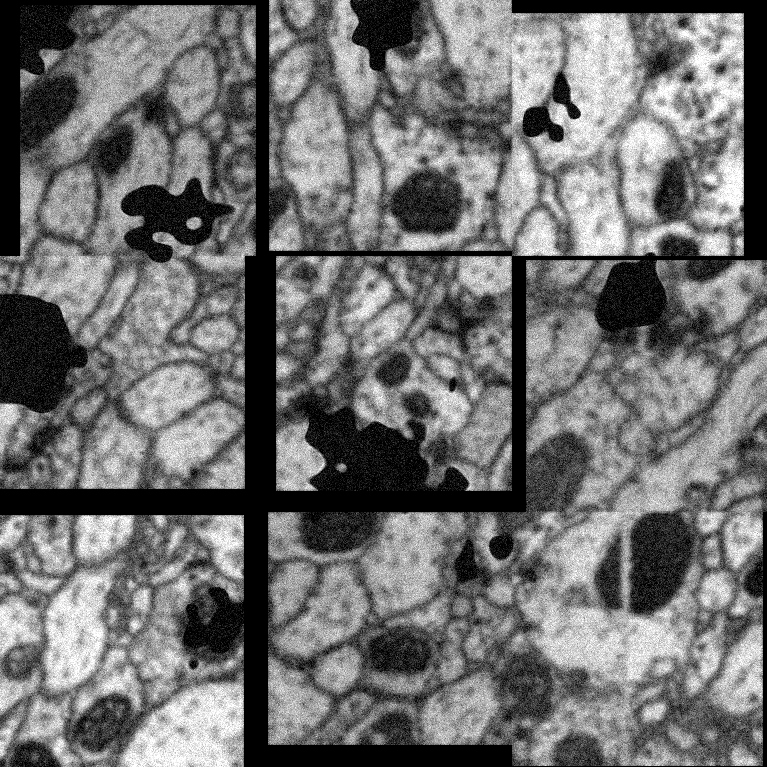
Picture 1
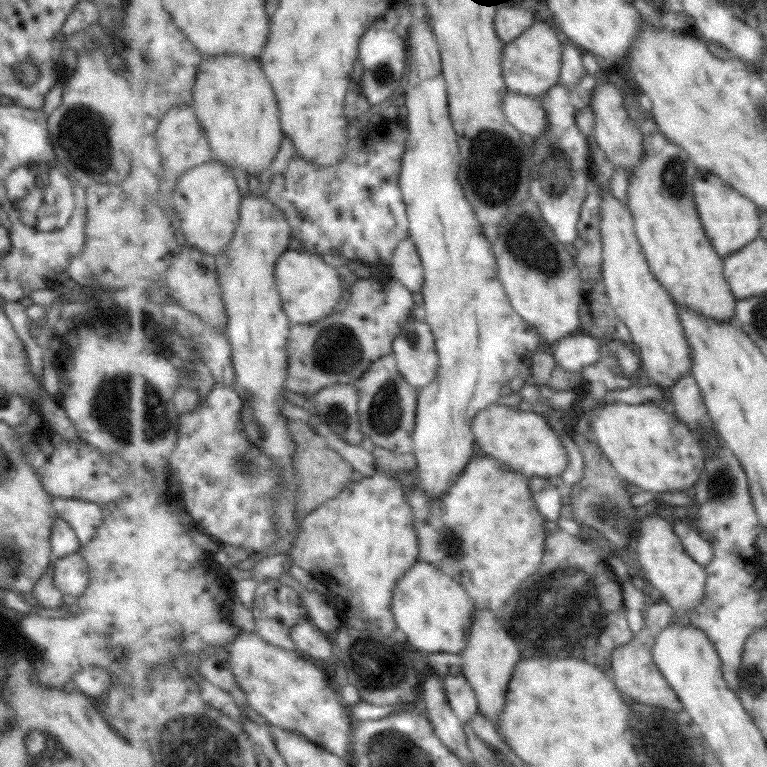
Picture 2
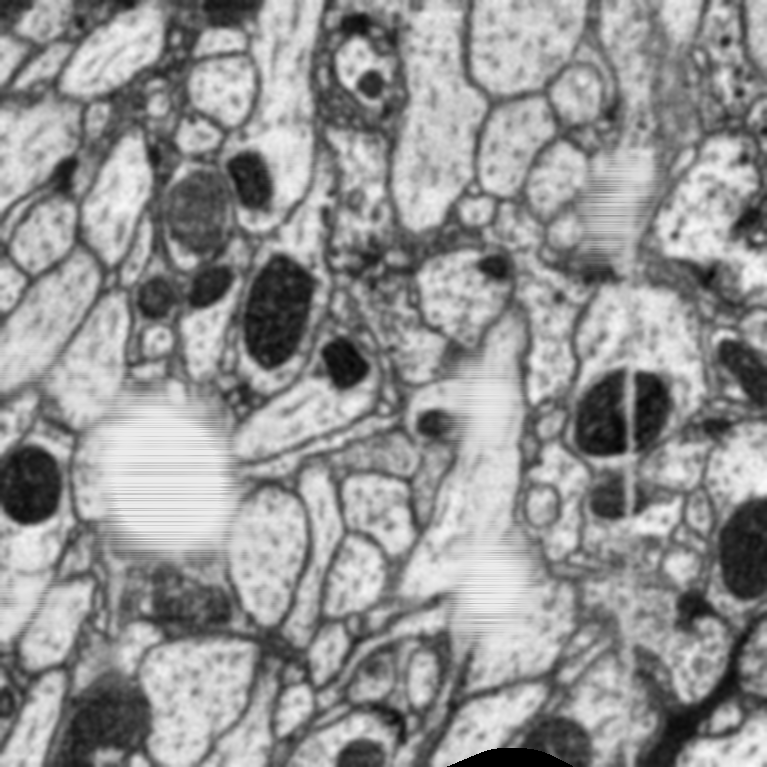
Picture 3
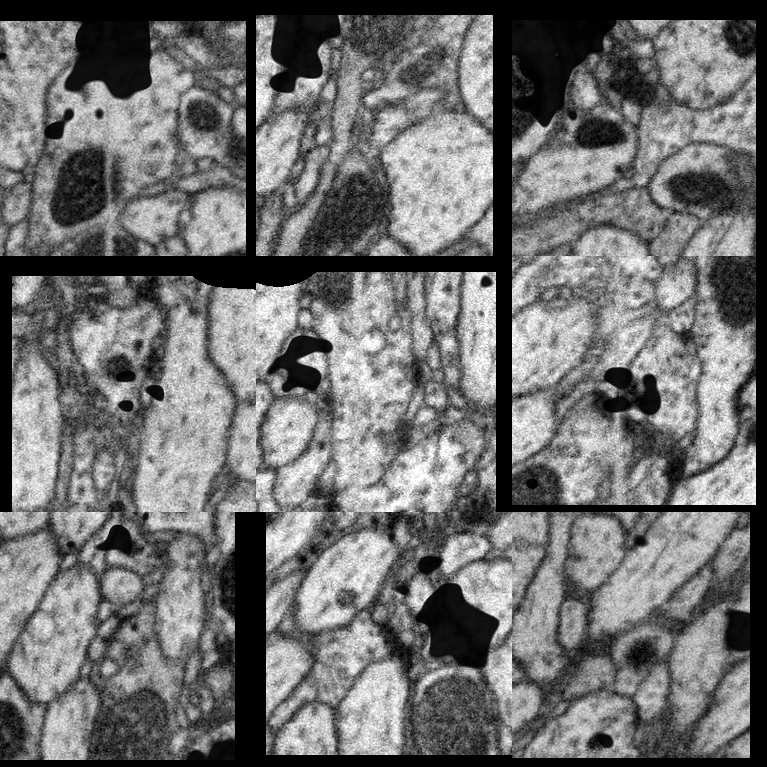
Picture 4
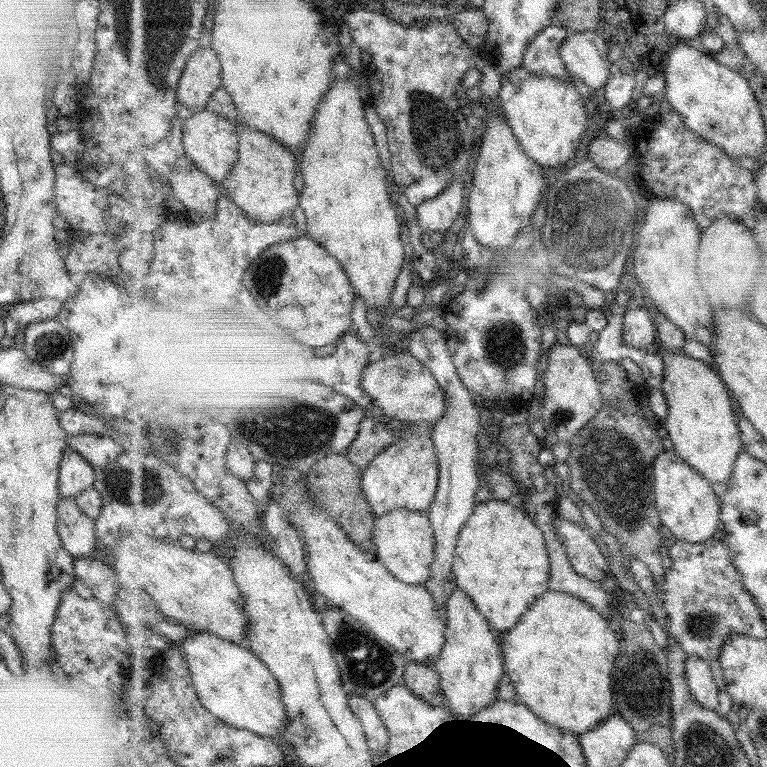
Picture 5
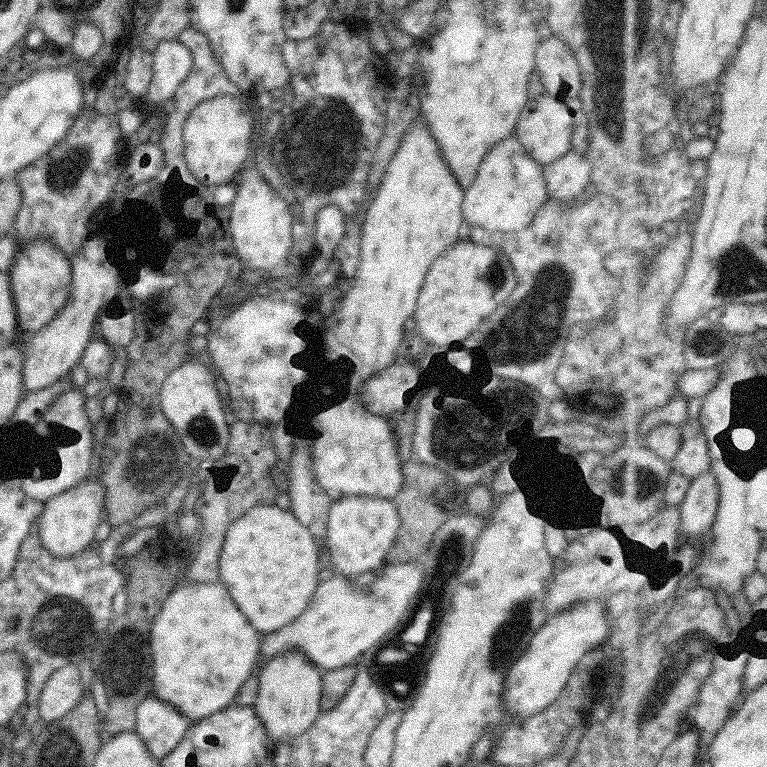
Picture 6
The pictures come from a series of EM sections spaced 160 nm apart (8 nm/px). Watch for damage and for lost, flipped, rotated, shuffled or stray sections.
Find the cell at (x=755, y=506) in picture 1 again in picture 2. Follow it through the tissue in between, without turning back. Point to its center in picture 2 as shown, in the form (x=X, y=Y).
(x=84, y=518)

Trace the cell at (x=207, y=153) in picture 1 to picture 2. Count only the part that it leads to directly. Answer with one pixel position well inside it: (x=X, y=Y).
(x=644, y=304)

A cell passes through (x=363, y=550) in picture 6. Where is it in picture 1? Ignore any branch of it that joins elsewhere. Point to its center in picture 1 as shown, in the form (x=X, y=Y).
(x=335, y=611)

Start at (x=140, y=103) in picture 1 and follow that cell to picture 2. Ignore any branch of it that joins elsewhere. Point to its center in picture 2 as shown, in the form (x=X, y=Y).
(x=661, y=196)

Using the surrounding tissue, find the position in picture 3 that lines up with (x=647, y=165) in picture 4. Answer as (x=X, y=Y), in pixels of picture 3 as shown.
(x=403, y=401)

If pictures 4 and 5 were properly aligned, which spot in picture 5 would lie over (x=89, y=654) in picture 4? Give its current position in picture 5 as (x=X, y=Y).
(x=656, y=406)

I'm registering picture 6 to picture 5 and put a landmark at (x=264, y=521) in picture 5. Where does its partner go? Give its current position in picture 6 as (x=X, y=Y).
(x=502, y=521)

